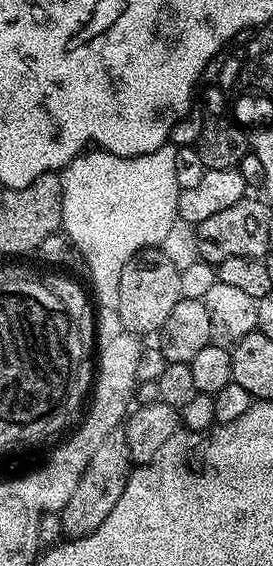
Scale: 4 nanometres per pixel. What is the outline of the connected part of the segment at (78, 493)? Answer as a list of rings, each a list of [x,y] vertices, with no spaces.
[[[119,430],[108,434],[103,444],[96,450],[92,462],[88,462],[88,470],[80,478],[80,486],[72,490],[72,498],[63,506],[60,513],[62,519],[63,537],[81,538],[92,534],[108,514],[112,514],[112,506],[120,502],[120,494],[124,494],[124,486],[128,482],[132,471],[132,457],[130,447],[126,444],[125,431]]]

